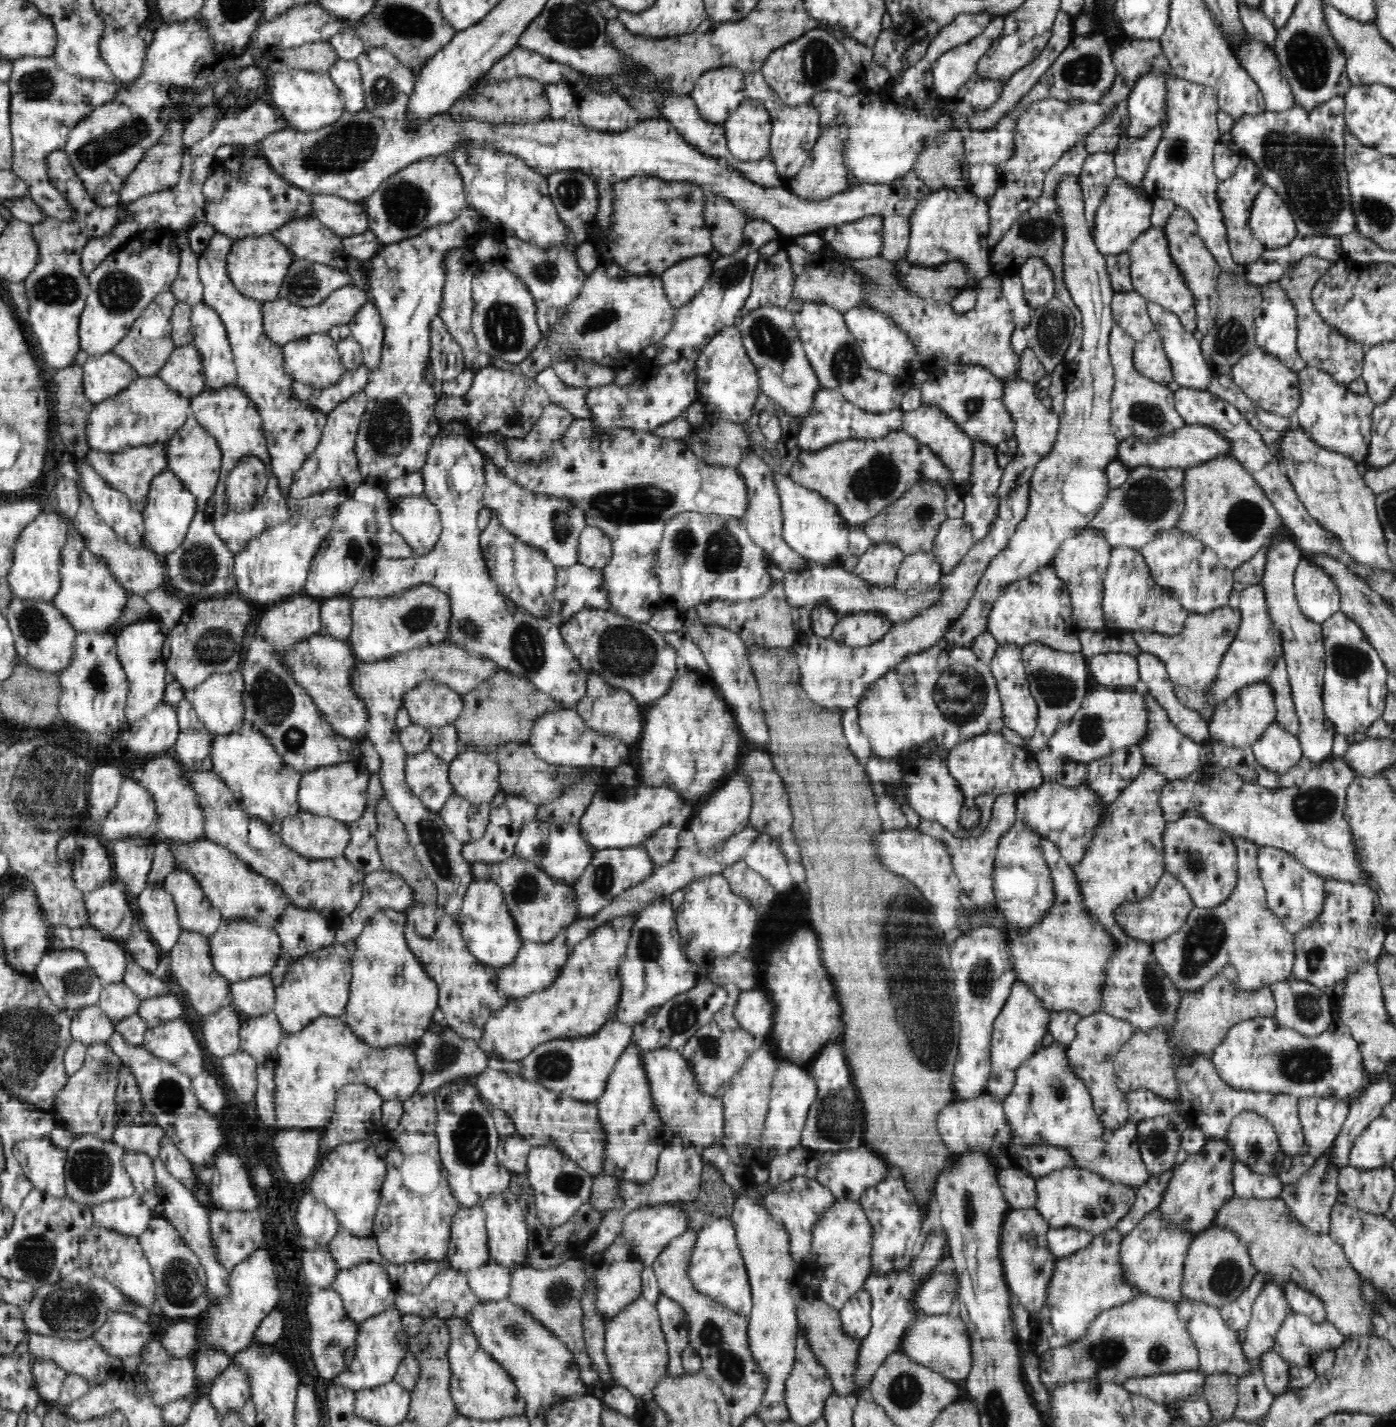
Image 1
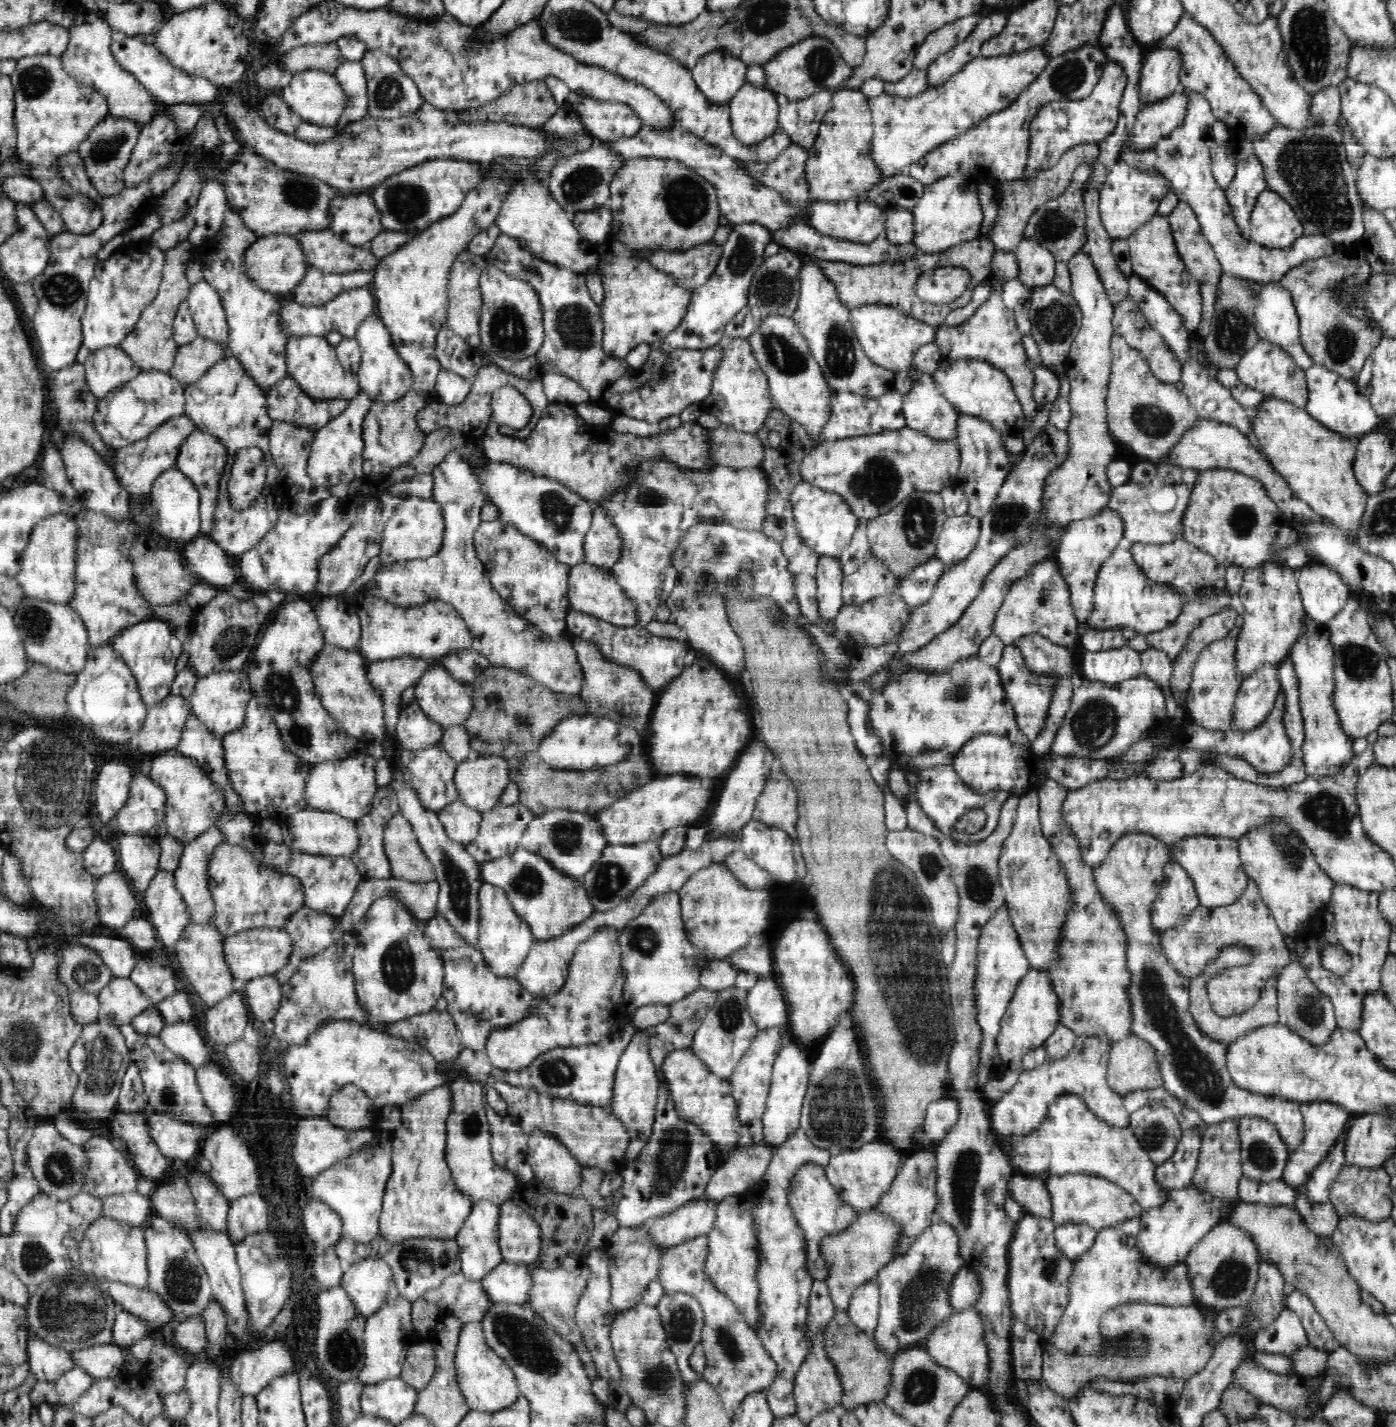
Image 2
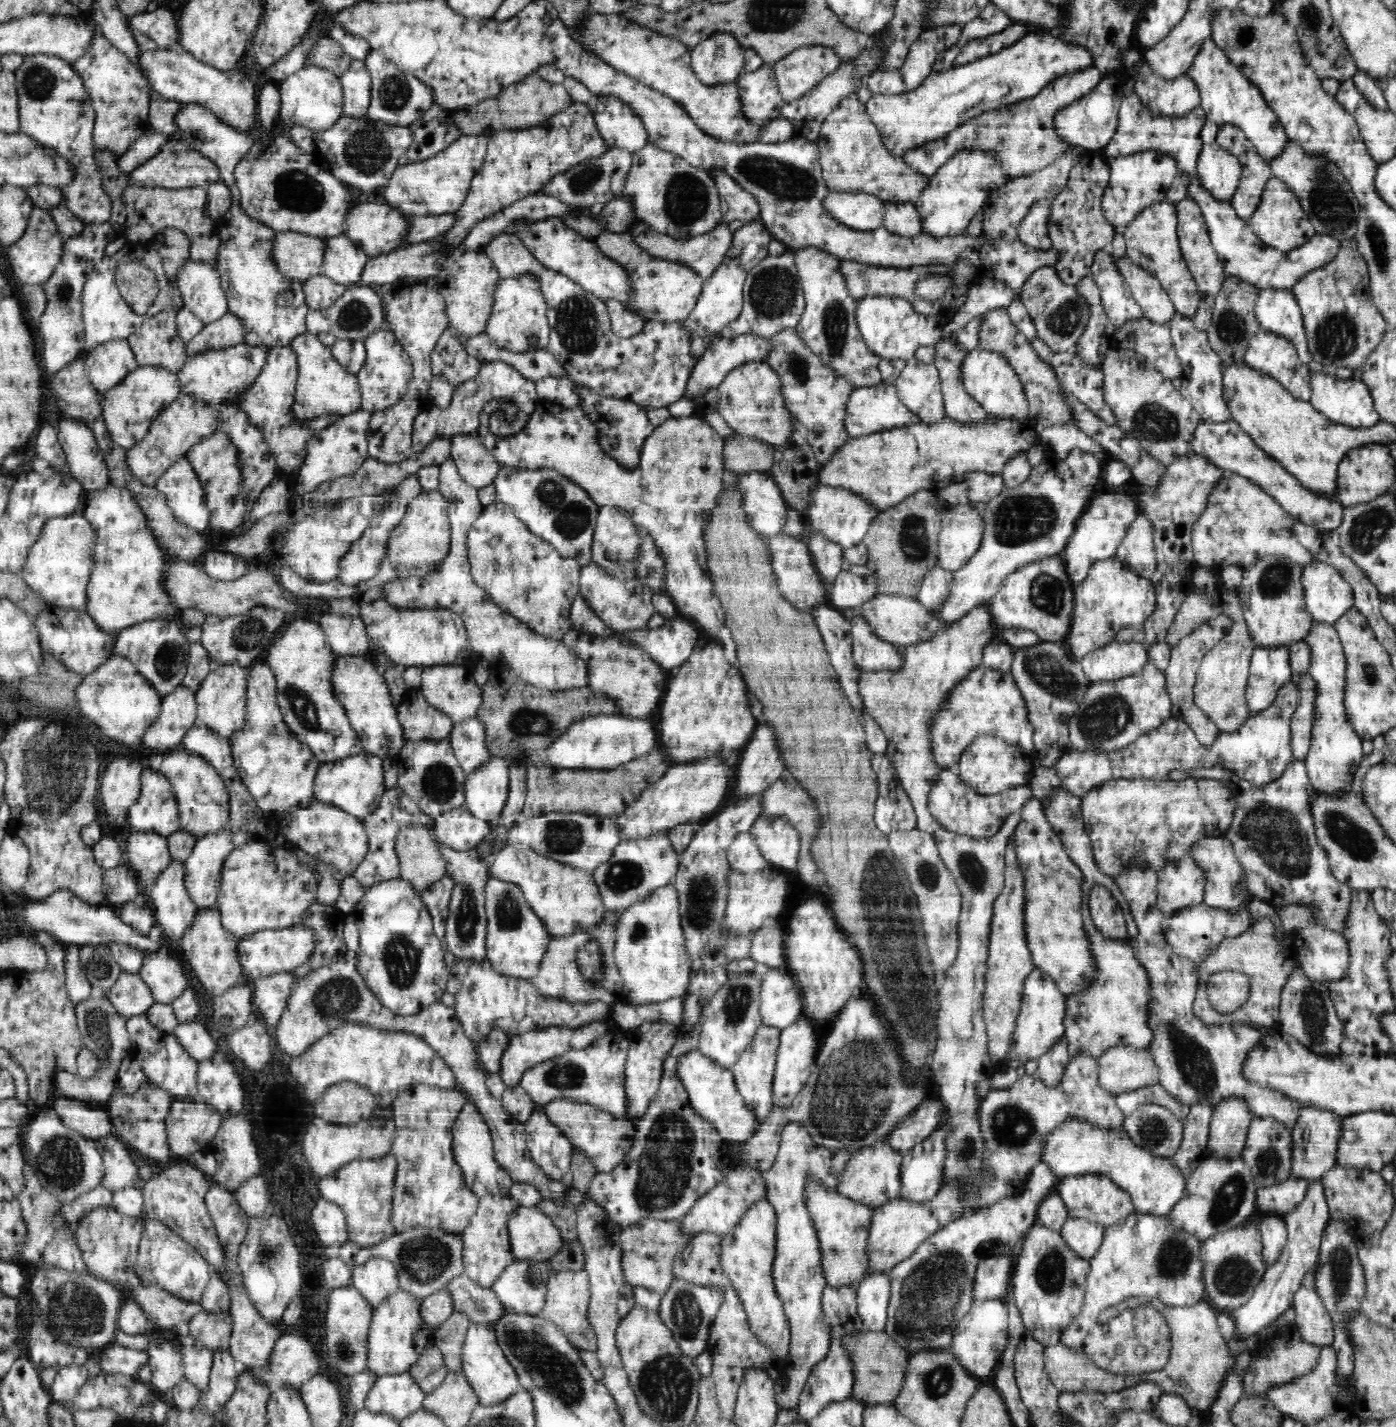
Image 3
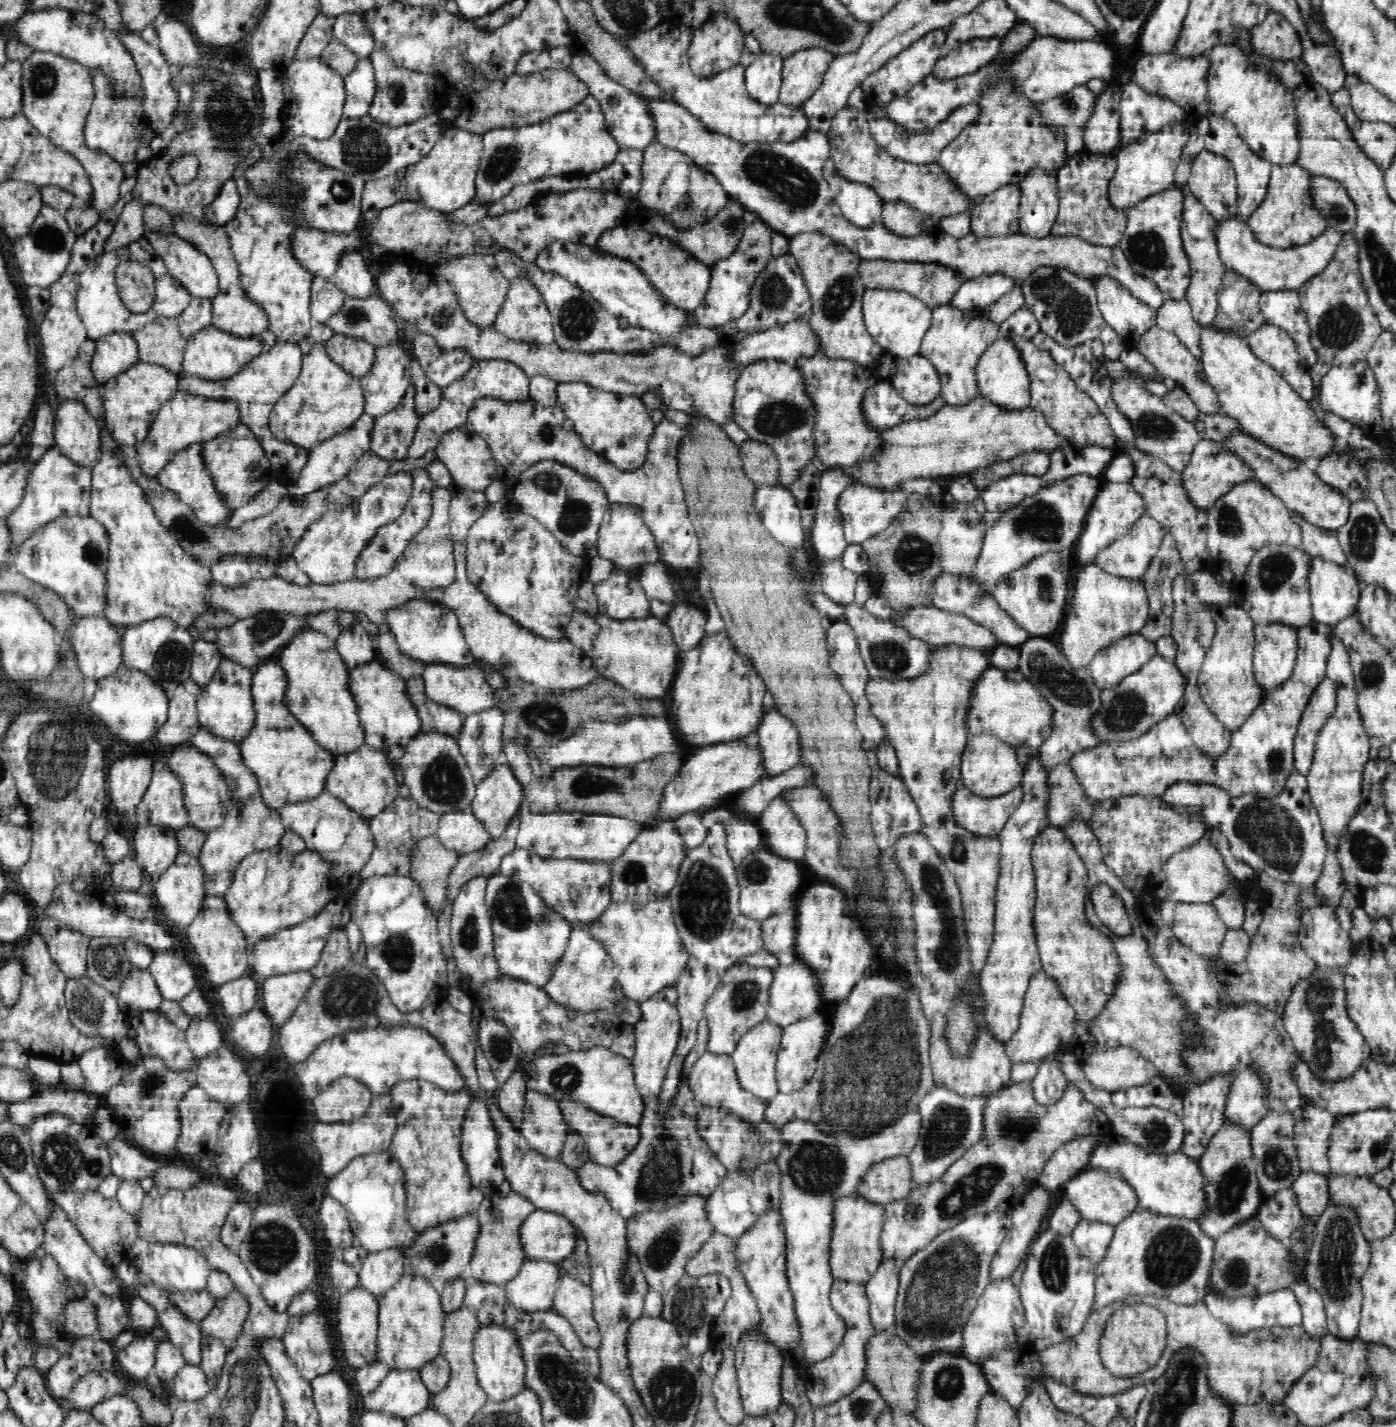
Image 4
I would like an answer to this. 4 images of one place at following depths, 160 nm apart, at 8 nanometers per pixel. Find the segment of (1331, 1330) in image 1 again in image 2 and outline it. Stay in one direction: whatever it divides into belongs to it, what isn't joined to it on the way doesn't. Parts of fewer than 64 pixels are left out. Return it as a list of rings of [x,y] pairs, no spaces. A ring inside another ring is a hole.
[[[1288,1308],[1282,1309],[1273,1323],[1256,1332],[1252,1344],[1260,1353],[1277,1355],[1290,1354],[1300,1346],[1309,1345],[1300,1317]]]

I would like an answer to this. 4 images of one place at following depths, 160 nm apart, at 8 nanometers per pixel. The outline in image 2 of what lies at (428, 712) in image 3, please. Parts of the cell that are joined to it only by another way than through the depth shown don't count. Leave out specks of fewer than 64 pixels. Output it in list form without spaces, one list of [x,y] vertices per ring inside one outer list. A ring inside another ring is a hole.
[[[415,700],[401,708],[398,722],[394,726],[397,745],[404,750],[417,751],[440,742],[444,727],[422,711]]]

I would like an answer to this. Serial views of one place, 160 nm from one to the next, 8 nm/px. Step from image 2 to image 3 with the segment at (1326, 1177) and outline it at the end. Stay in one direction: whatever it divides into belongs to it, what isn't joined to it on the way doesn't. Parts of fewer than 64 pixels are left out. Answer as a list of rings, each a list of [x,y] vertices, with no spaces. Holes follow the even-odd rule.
[[[1320,1179],[1312,1180],[1311,1189],[1296,1209],[1284,1215],[1287,1226],[1287,1241],[1281,1250],[1278,1261],[1269,1266],[1252,1293],[1248,1302],[1233,1311],[1233,1318],[1241,1338],[1248,1338],[1272,1324],[1288,1306],[1292,1305],[1293,1296],[1300,1288],[1302,1276],[1314,1268],[1318,1261],[1321,1236],[1326,1228],[1326,1222],[1331,1218],[1326,1204],[1325,1190]]]

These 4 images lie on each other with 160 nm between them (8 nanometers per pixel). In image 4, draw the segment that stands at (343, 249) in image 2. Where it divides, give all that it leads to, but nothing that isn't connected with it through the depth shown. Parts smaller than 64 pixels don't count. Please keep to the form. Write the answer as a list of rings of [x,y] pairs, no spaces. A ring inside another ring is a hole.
[[[342,254],[338,268],[330,278],[345,295],[365,299],[377,293],[374,276],[368,271],[362,254]]]

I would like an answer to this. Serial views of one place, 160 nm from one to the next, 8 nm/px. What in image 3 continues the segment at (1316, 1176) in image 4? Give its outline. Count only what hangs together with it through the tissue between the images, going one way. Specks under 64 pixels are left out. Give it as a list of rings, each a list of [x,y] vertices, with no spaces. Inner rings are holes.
[[[1291,1176],[1278,1186],[1259,1188],[1255,1196],[1259,1212],[1271,1211],[1285,1215],[1293,1211],[1310,1192],[1312,1182],[1312,1179]]]

